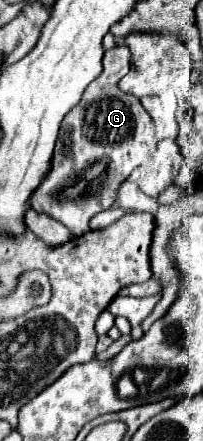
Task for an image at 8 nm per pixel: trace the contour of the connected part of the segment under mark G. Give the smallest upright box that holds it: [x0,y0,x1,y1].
[31,46,155,236]

